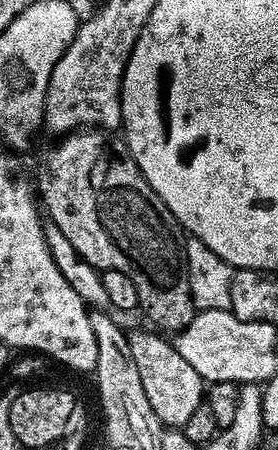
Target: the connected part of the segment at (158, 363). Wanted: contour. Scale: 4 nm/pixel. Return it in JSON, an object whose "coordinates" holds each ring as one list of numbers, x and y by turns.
{"coordinates":[[134,329,129,334,129,343,131,357,139,367,139,380,143,384,143,392,147,392,147,401,151,404,151,412,155,412,162,427,183,428,188,418,194,414,195,408,203,405,203,399,207,394,206,383,199,376,199,372,195,372,195,368,191,368,191,364,187,364,187,360,179,356,168,337,152,329,141,329]]}

